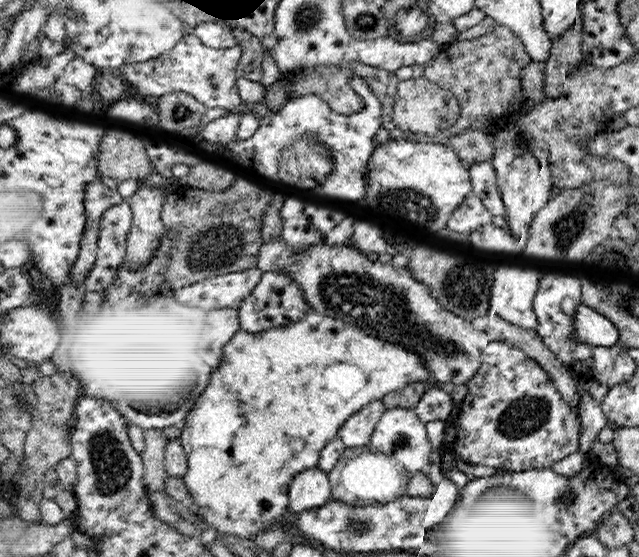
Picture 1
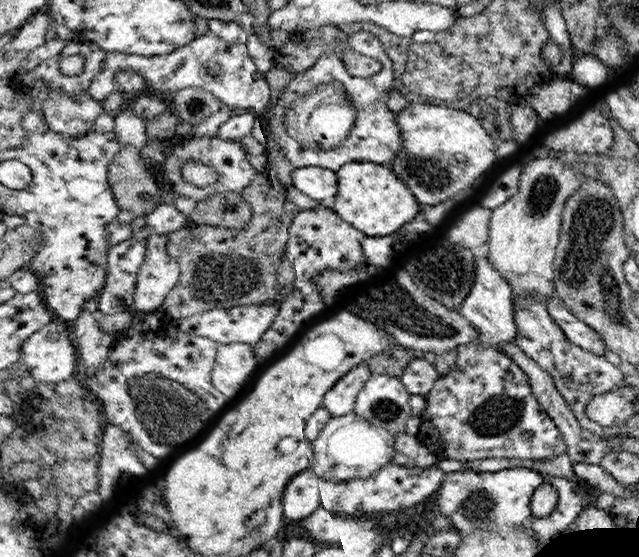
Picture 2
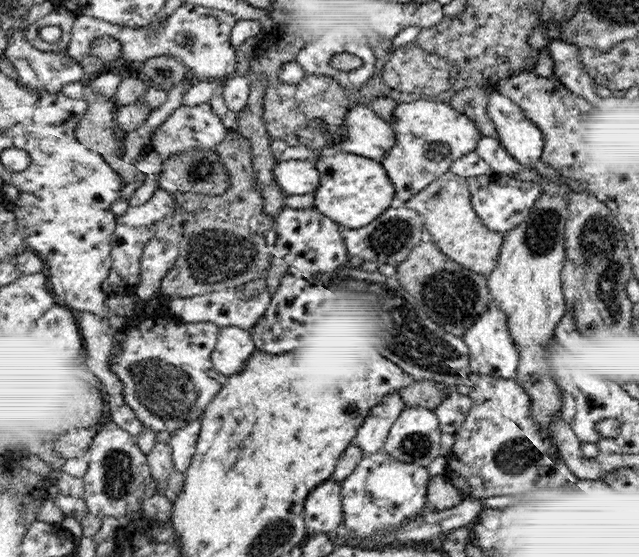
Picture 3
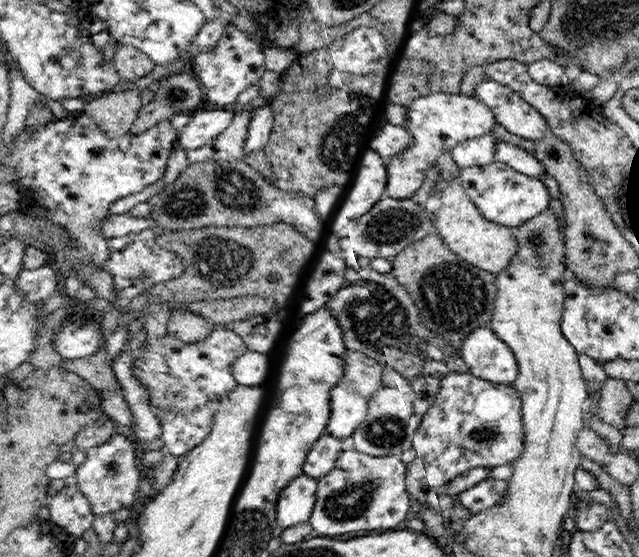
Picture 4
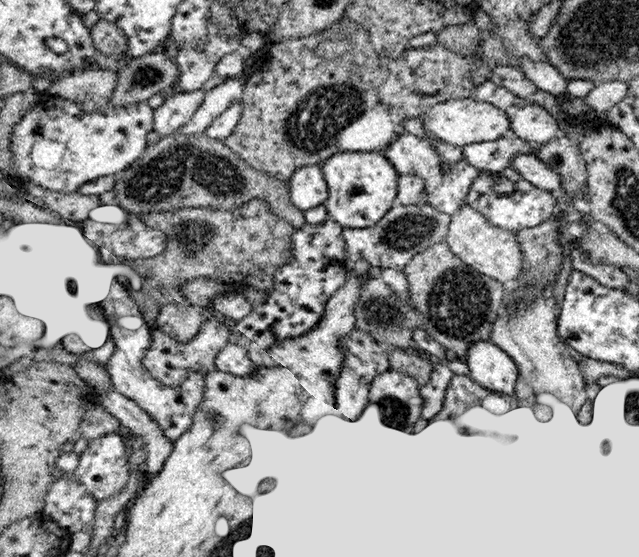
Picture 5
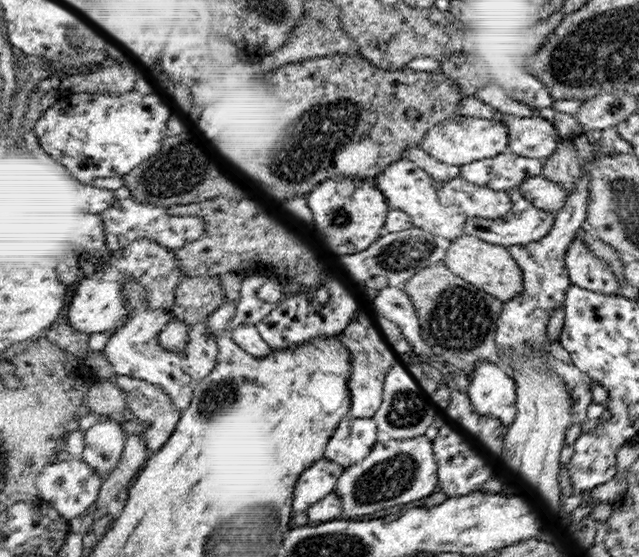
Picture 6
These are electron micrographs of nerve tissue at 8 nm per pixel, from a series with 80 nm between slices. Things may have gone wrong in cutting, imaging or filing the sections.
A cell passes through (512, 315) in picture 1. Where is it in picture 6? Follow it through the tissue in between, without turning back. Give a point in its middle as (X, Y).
(491, 393)

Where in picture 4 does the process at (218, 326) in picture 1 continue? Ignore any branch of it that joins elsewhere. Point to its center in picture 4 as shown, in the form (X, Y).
(253, 369)

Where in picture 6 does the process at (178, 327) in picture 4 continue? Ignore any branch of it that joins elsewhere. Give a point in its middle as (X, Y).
(200, 297)

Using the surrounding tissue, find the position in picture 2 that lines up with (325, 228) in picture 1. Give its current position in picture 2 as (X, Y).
(332, 241)

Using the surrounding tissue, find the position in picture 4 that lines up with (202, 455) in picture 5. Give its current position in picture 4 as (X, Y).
(212, 463)

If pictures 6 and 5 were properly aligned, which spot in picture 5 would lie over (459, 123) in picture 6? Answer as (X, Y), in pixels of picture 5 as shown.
(465, 102)

